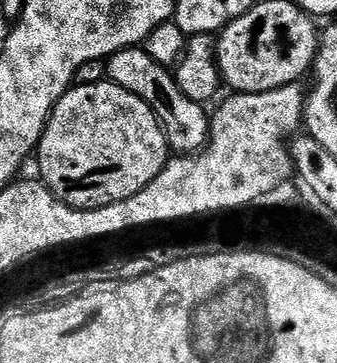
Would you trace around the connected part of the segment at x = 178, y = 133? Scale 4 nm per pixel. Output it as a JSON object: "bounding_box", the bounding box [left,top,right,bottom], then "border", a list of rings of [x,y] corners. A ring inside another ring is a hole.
{"bounding_box":[109,46,208,153],"border":[[[141,46],[124,47],[113,52],[109,78],[116,85],[136,93],[154,110],[154,116],[162,123],[169,146],[182,153],[194,153],[208,139],[208,111],[201,103],[190,100],[180,89],[175,76],[151,57]]]}

